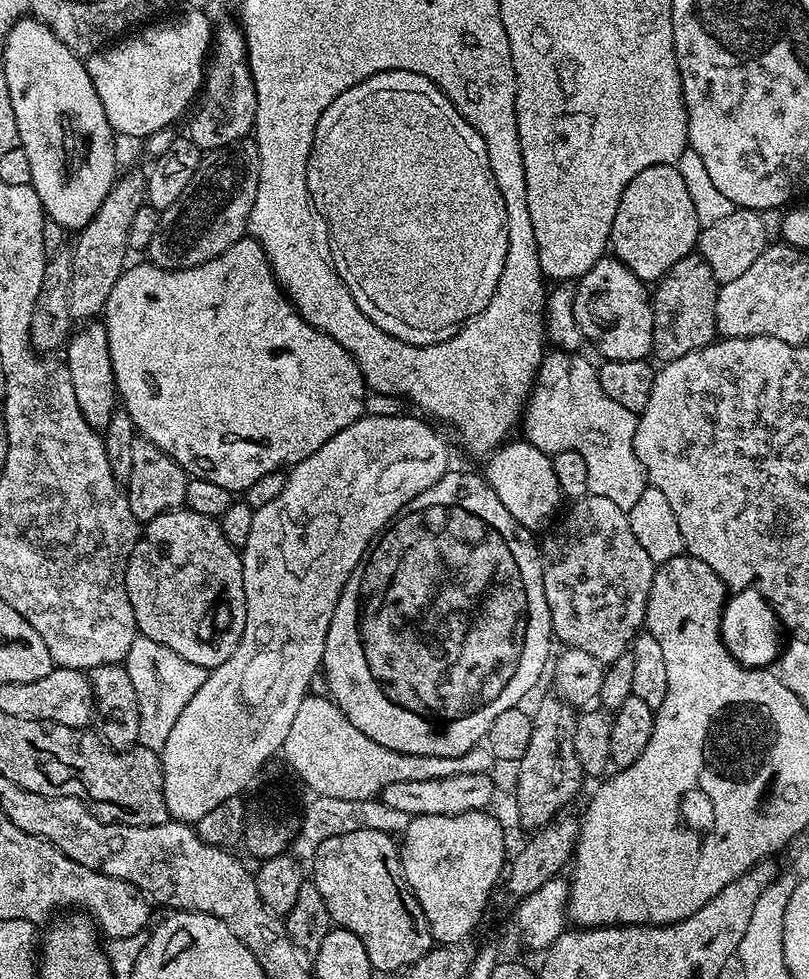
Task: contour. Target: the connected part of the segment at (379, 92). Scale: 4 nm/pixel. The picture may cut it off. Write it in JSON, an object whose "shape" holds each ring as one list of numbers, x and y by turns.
{"shape":[[390,70,368,76,362,82,350,86,318,118,320,136,316,136,316,152,312,152,312,192,316,192,316,204,328,212,332,220,332,248,336,248,336,264,344,272,346,284,352,284,351,292,356,292,360,308,376,320,376,326,384,324,388,332,404,336,404,340,440,340,448,332,456,332,456,324,472,312,484,308,484,300,492,296,492,284,500,276,500,260,504,260,504,204,500,204,500,192,492,184,492,172,488,172,488,156,484,156,484,144,476,140,476,130,458,114,458,110,446,98,444,91,430,78,417,72]]}

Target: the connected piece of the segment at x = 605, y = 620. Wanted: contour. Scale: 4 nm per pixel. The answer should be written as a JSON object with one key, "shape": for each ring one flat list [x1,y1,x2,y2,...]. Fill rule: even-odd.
{"shape":[[591,494,575,501,571,507,564,521,556,529,553,527,547,533,549,536,542,540,542,582,546,602,550,606,552,635,559,643,561,640,564,648,586,650,586,654,607,666,631,649,637,632,645,627,648,591,654,582,658,565,652,561,650,554,646,554,646,550,642,550,638,538,634,538,625,508,614,506,610,498]]}

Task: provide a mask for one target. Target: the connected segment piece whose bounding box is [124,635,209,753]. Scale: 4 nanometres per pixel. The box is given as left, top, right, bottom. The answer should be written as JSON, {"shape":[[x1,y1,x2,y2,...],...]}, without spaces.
{"shape":[[137,635,131,643,130,653,125,660,125,668,130,674,130,682,138,699,139,738,137,743,146,749,160,753,174,728,186,704,198,692,199,687,208,677,209,669,197,666,186,658,179,657,174,650,153,639]]}

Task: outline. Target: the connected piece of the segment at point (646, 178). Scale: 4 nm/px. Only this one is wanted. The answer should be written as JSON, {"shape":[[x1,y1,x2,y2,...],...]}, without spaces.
{"shape":[[677,165,650,166,650,170,642,170,642,174,622,190,622,198,614,214,610,252,639,280,658,282,674,262,693,255,701,229,693,199]]}

